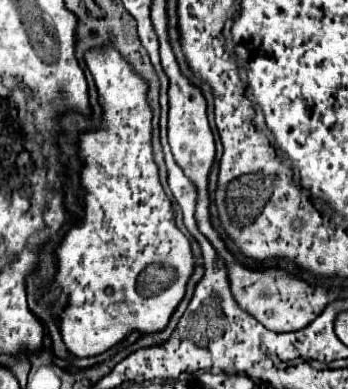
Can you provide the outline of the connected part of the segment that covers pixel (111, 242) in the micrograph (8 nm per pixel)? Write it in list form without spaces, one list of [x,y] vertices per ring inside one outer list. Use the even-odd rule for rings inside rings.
[[[111,47],[107,49],[101,49],[101,51],[87,51],[85,53],[85,61],[87,61],[87,67],[91,69],[93,73],[93,79],[95,79],[95,85],[99,89],[99,101],[105,109],[105,121],[101,125],[101,129],[89,129],[83,132],[81,135],[81,141],[79,141],[79,147],[81,147],[81,157],[85,161],[85,169],[81,173],[83,177],[83,187],[85,187],[85,223],[83,225],[77,225],[73,227],[61,247],[57,249],[57,259],[59,259],[59,273],[57,273],[57,285],[65,289],[65,293],[69,295],[69,305],[65,311],[59,313],[61,321],[59,321],[59,327],[61,327],[61,335],[63,335],[63,341],[69,349],[71,355],[75,357],[93,357],[93,355],[99,355],[107,349],[111,349],[115,343],[119,343],[121,339],[125,339],[131,331],[141,331],[141,333],[149,333],[149,331],[161,331],[171,313],[173,313],[173,307],[179,305],[181,297],[185,295],[185,285],[187,285],[187,279],[189,279],[189,273],[193,273],[193,255],[191,255],[191,247],[189,247],[189,241],[187,237],[175,227],[175,221],[173,221],[173,211],[171,211],[171,201],[167,199],[161,183],[159,183],[159,173],[157,173],[157,165],[153,161],[153,155],[151,155],[151,109],[149,109],[149,103],[145,99],[145,93],[147,93],[147,83],[133,73],[131,65]]]

